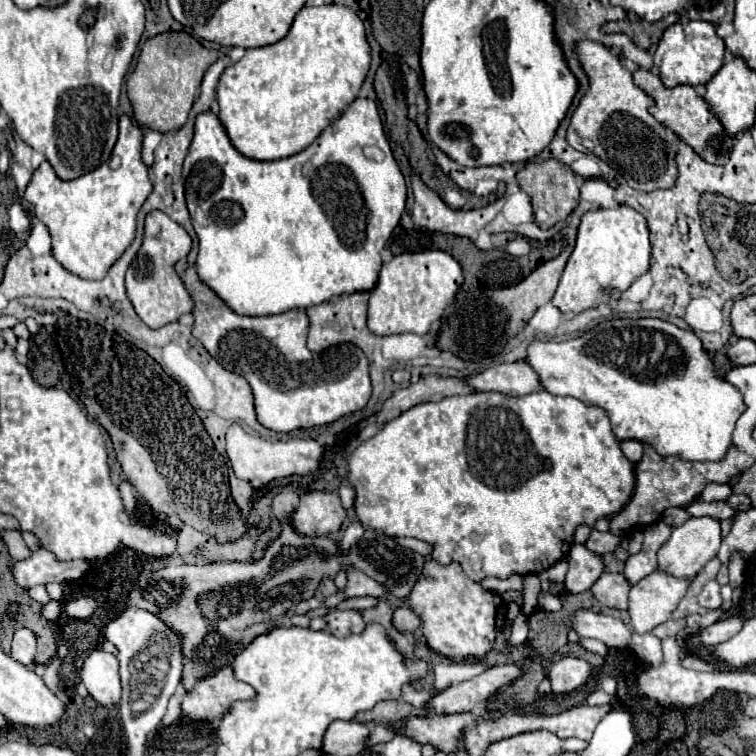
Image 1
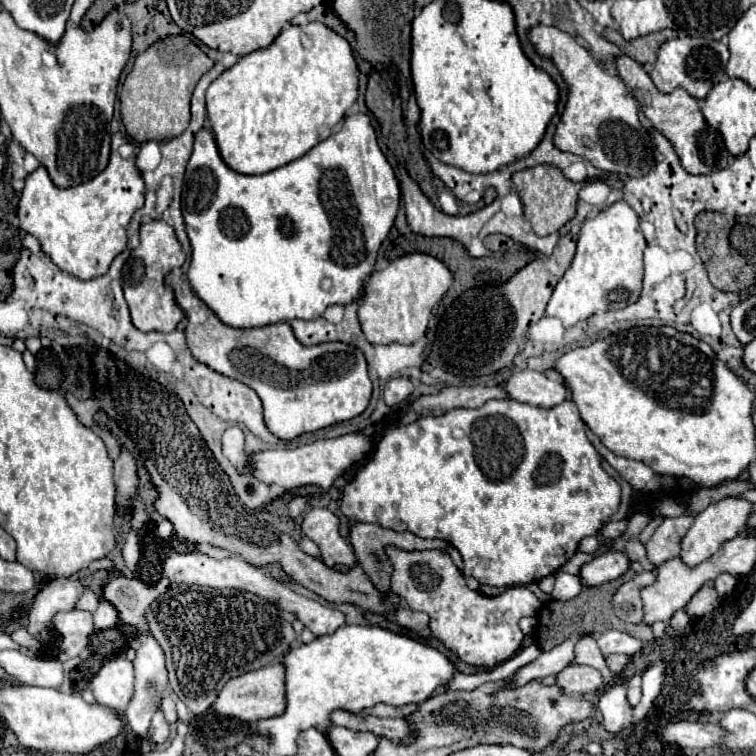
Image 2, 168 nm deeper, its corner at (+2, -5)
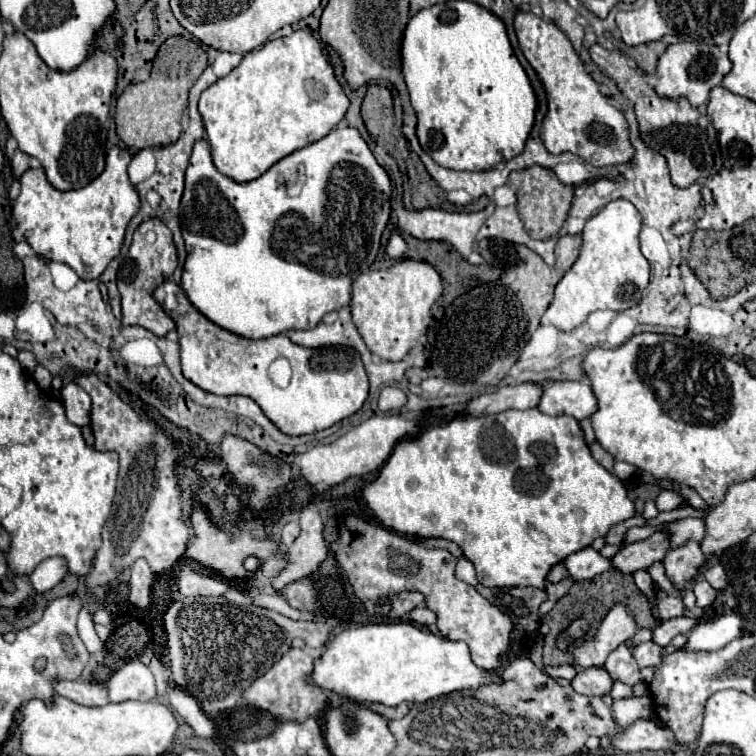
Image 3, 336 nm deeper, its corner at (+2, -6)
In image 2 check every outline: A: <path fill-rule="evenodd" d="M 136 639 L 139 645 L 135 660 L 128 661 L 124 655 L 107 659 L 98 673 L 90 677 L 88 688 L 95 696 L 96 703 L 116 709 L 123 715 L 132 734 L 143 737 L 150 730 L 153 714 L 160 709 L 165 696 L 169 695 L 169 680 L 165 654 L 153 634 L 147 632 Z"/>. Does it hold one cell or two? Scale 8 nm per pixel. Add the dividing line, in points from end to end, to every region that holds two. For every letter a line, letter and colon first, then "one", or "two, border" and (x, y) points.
A: two, border (132, 661), (134, 672), (133, 696), (126, 709), (121, 713)

